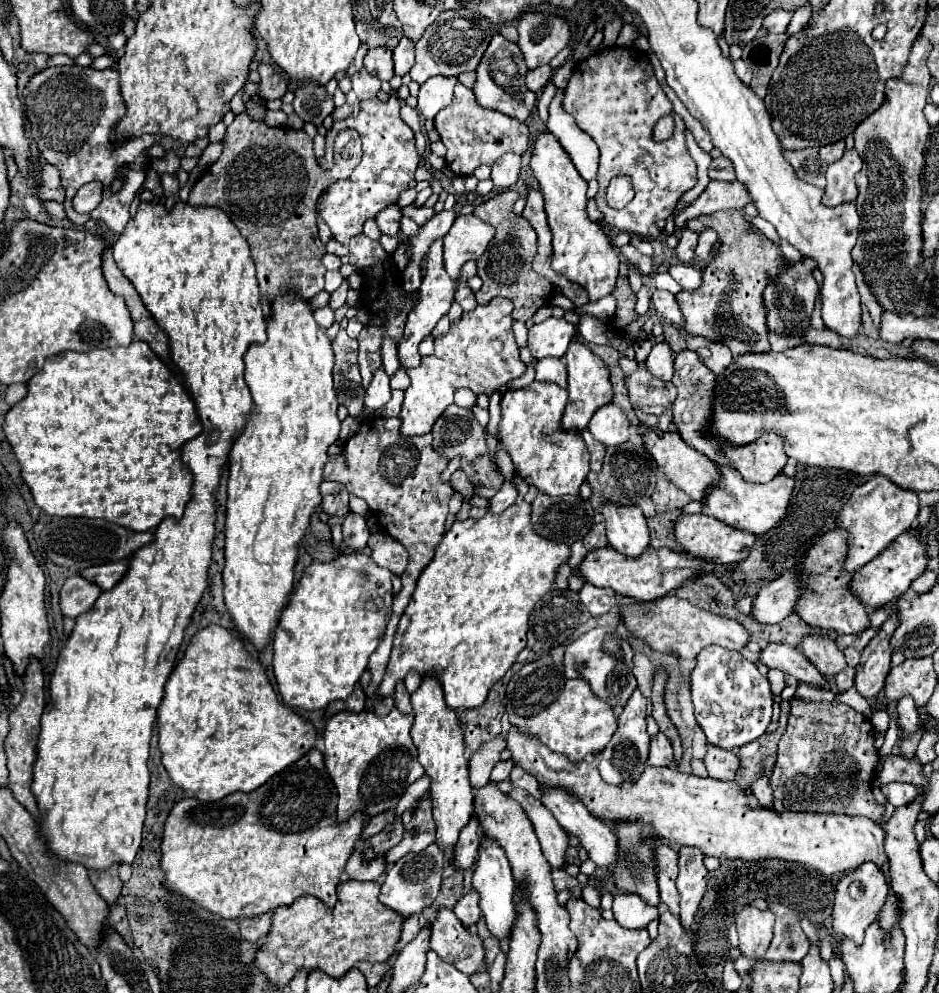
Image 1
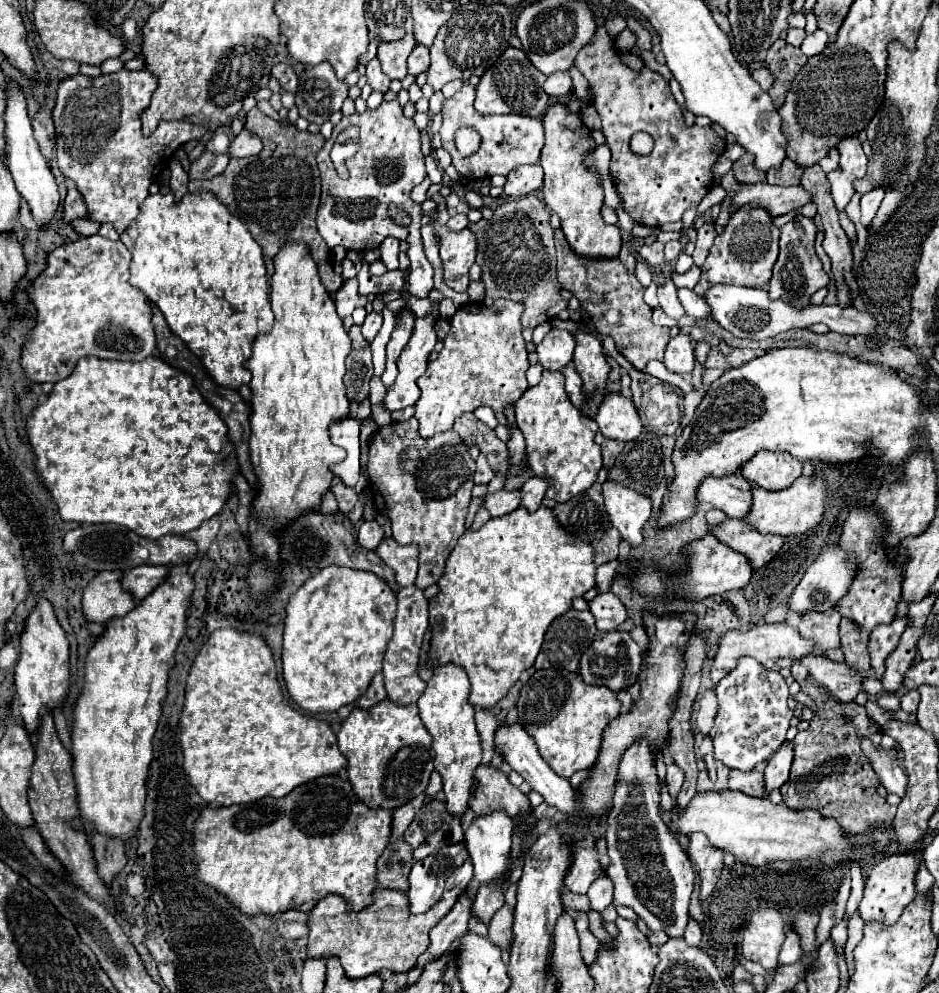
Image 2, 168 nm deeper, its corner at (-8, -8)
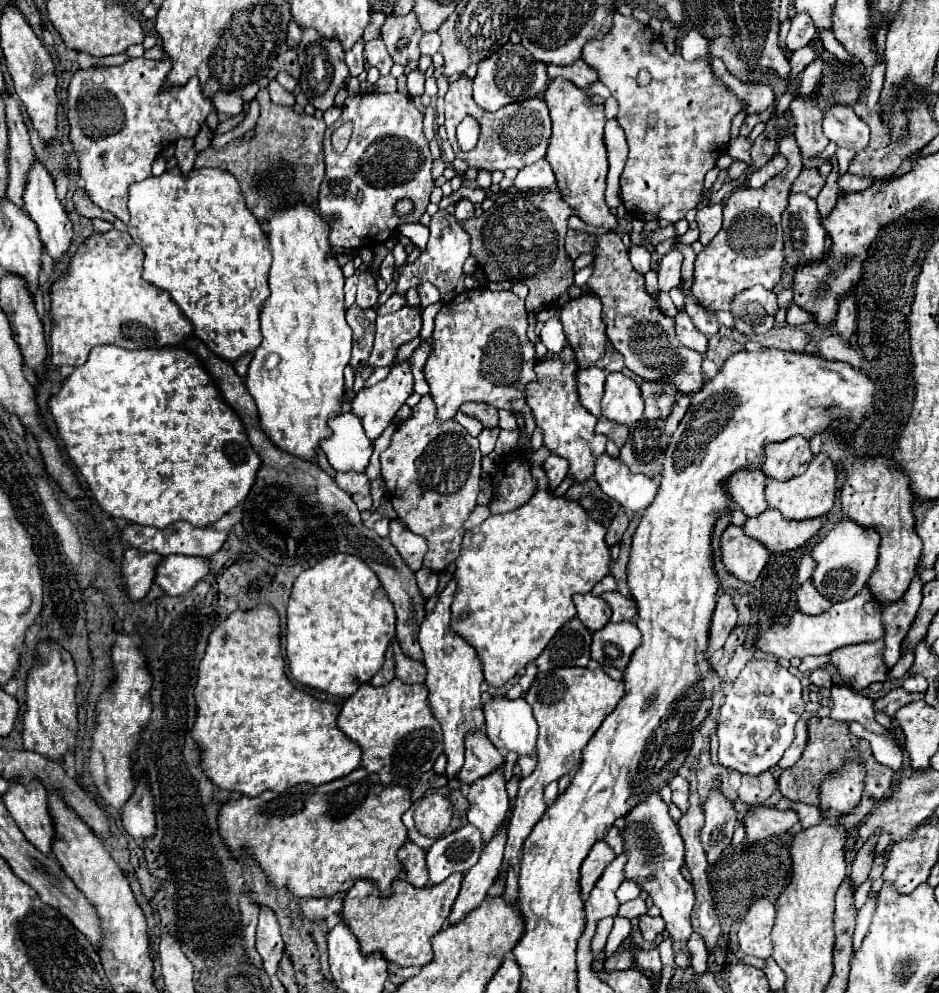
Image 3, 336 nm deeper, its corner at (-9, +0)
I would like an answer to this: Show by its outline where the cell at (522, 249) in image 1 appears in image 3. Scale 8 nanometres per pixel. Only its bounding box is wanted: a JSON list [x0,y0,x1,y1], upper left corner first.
[460,189,574,313]

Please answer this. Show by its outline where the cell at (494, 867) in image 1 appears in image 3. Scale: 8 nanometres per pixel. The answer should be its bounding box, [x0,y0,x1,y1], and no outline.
[468,769,510,843]

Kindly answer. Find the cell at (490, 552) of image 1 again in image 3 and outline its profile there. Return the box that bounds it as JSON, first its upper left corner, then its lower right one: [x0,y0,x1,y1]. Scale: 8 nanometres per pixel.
[452,491,612,687]

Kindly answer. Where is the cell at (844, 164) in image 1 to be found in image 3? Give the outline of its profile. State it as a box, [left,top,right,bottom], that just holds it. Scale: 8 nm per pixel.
[824,105,870,151]

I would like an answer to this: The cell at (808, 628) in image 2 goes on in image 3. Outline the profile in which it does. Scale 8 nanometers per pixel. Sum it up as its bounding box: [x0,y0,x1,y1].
[798,579,832,615]

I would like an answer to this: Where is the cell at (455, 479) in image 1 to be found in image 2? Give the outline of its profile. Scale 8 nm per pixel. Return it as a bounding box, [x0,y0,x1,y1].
[473,455,493,485]

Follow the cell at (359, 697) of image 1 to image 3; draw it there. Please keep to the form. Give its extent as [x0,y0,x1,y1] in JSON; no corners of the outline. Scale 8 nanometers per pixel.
[372,647,394,685]

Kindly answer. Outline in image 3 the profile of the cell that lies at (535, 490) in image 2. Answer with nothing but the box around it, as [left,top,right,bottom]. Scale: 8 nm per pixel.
[544,455,568,489]

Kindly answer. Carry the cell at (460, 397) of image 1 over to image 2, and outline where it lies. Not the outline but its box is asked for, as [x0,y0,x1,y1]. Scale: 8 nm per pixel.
[473,407,497,429]

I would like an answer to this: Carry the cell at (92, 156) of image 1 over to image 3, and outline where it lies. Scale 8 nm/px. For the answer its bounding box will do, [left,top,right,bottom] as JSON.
[68,57,214,223]

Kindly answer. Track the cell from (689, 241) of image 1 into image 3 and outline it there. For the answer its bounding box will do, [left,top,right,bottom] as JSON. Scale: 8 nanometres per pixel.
[696,203,722,245]

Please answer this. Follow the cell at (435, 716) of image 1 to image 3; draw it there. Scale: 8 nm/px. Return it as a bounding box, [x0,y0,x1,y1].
[418,579,484,779]

